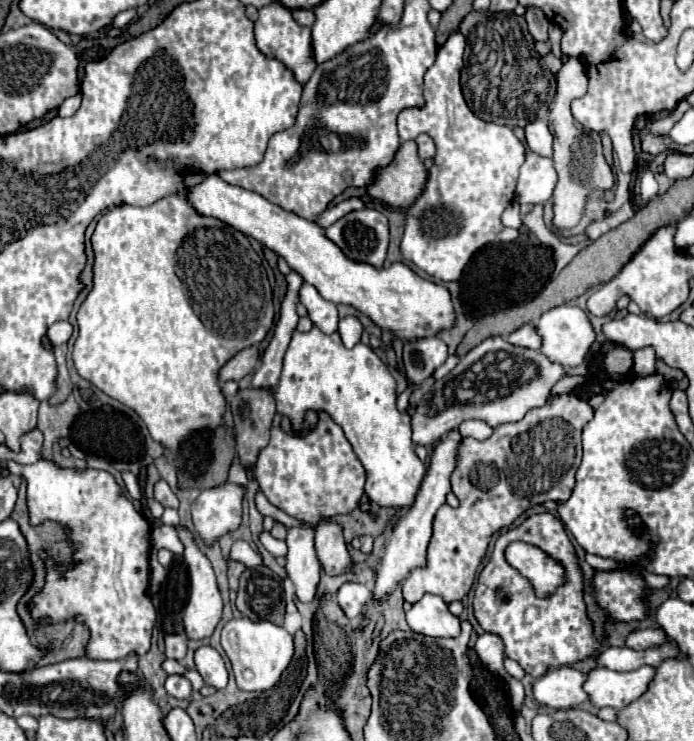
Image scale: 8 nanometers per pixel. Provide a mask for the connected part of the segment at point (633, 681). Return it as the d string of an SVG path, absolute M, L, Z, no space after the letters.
M594 667L588 671L584 681L584 691L594 707L612 707L622 709L630 705L642 691L646 691L650 679L654 677L652 667L640 667L634 671L612 671L606 667Z

